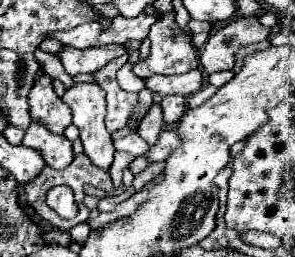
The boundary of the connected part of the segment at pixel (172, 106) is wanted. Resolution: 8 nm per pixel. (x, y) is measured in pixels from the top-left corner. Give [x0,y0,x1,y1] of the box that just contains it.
[162,95,186,125]

